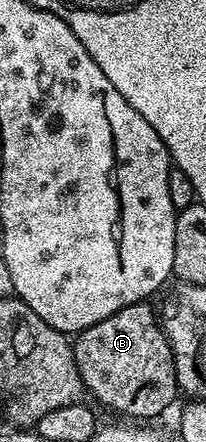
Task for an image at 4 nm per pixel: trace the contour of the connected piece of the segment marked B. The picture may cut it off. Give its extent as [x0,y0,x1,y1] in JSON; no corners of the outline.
[73,303,177,419]

